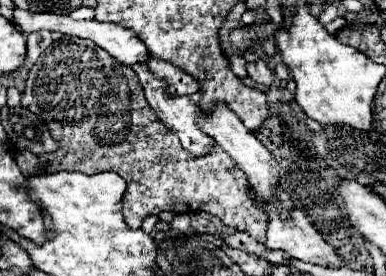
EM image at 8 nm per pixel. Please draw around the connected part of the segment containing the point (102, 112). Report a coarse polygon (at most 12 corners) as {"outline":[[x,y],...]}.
{"outline":[[53,41],[21,103],[47,173],[115,171],[123,217],[207,211],[265,243],[269,215],[219,145],[187,153],[137,73]]}

